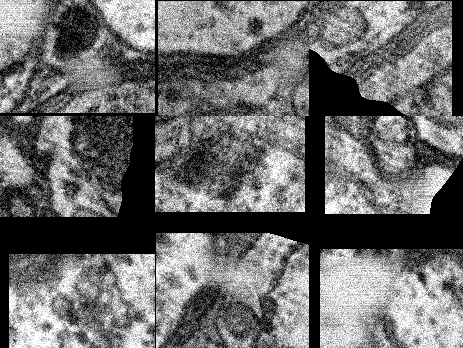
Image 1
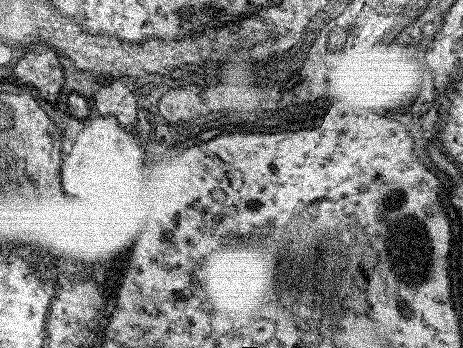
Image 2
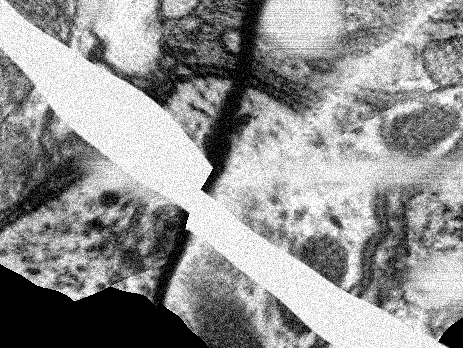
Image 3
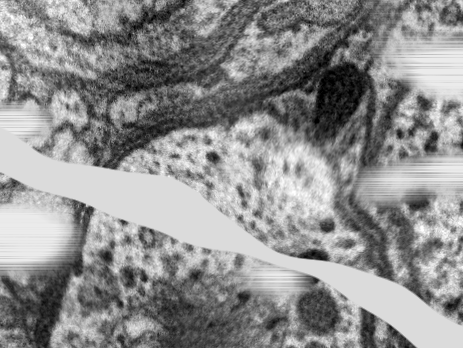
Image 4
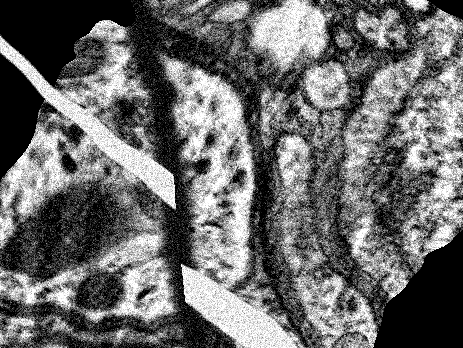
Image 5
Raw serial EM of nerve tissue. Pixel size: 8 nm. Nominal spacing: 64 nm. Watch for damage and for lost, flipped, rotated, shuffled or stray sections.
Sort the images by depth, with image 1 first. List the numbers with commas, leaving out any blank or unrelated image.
1, 5, 3, 2, 4

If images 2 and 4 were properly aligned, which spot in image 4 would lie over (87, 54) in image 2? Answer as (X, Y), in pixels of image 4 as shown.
(42, 51)

